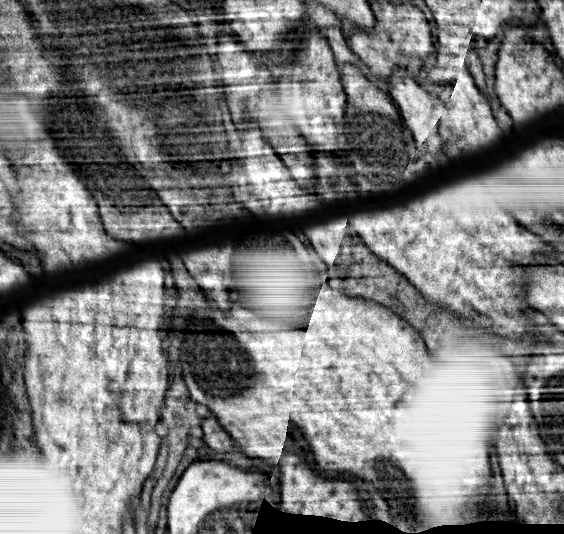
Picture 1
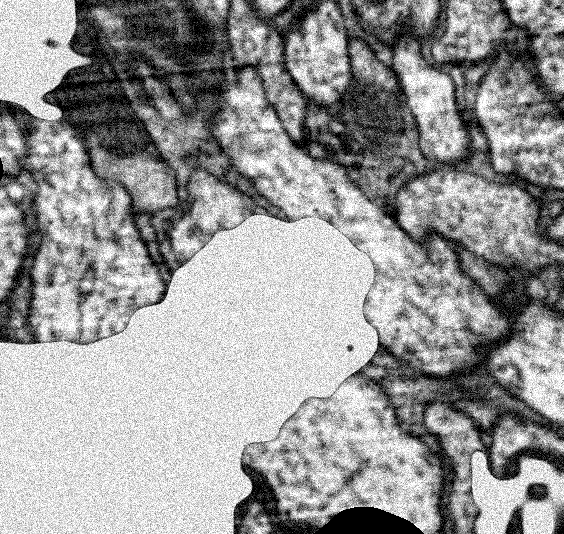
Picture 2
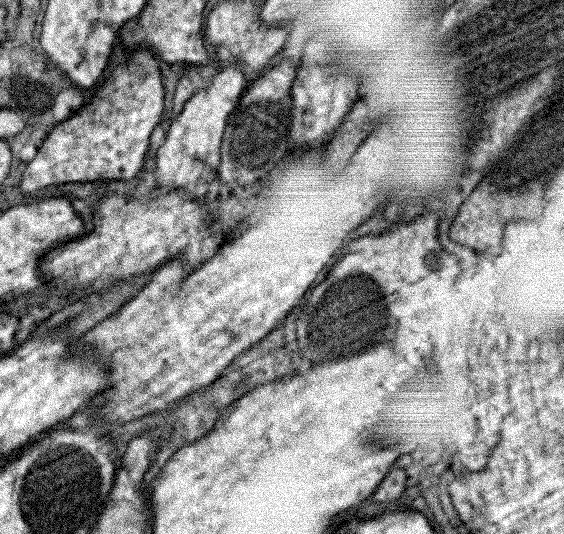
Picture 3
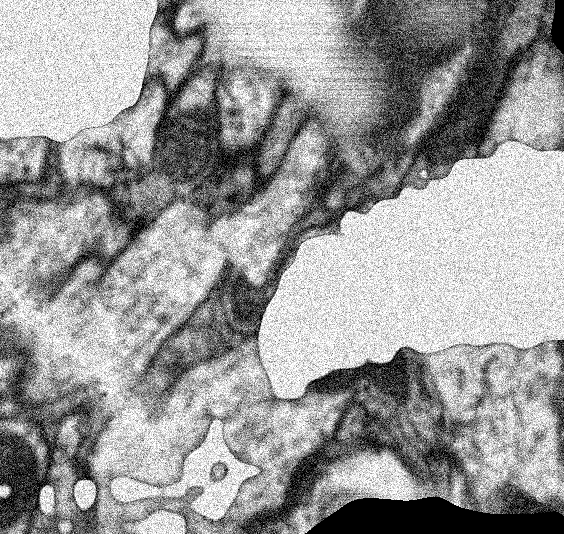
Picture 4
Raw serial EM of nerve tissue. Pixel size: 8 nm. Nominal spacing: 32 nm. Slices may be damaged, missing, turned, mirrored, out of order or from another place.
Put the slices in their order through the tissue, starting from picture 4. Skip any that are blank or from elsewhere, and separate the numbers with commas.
4, 3, 1, 2

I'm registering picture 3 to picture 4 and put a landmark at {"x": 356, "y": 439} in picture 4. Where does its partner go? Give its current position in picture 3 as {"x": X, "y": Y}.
{"x": 392, "y": 503}

